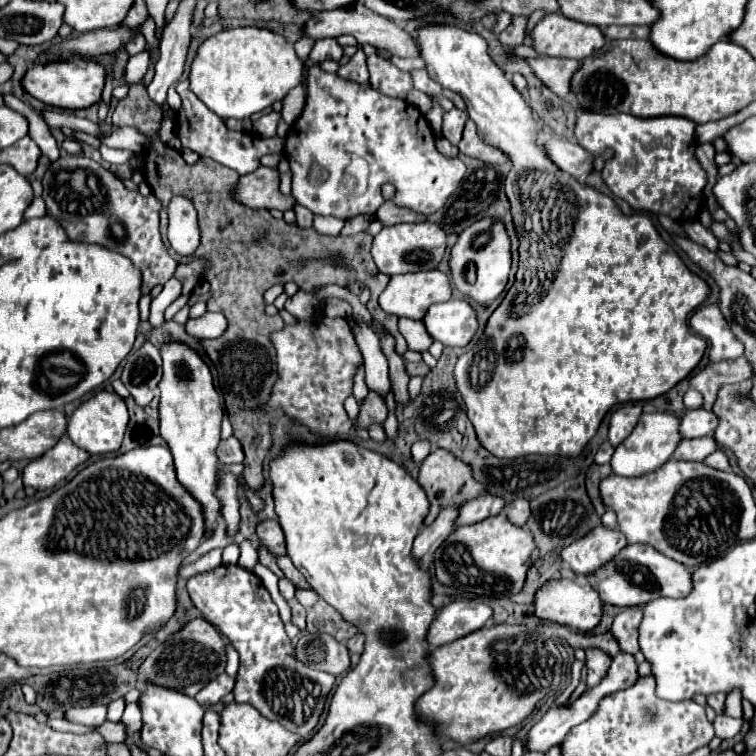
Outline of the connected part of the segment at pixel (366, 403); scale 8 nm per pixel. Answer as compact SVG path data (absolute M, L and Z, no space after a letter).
M369 391L369 395L363 399L361 403L361 413L359 413L359 425L363 427L369 427L369 423L373 421L379 421L383 423L387 419L387 405L385 405L385 399L375 393L375 391Z

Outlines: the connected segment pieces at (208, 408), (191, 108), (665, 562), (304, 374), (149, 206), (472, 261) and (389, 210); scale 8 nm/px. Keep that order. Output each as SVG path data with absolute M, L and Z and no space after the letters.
M165 343L161 347L163 357L163 379L159 383L161 401L161 437L167 441L171 455L175 459L177 481L199 501L205 519L207 537L213 533L213 523L221 513L221 501L215 495L219 485L221 463L215 455L217 445L221 441L221 401L219 393L213 387L213 379L209 367L203 359L183 343Z
M179 81L175 85L175 91L181 95L181 109L177 111L177 137L181 139L183 147L195 151L199 157L209 157L229 169L235 169L239 175L247 175L259 167L261 155L267 153L281 153L283 151L283 139L281 137L269 137L263 139L257 133L241 133L227 129L225 121L211 113L189 89L189 81Z
M627 545L611 563L595 571L589 577L589 583L601 595L603 603L617 607L635 607L659 597L685 597L691 593L691 571L689 567L665 557L649 545Z
M323 317L319 323L297 321L297 325L285 325L285 329L273 333L271 339L277 349L279 381L269 405L283 407L289 417L299 419L323 439L347 435L351 419L343 409L343 401L351 395L357 365L363 363L347 319Z
M65 155L59 161L51 163L47 173L43 175L43 201L47 205L47 215L51 215L53 219L59 221L59 225L65 229L65 233L71 241L103 245L103 247L131 259L131 263L135 267L139 267L139 271L141 271L141 281L143 281L141 293L143 295L151 293L151 289L155 285L163 285L173 277L177 263L167 253L167 247L163 245L161 235L159 235L159 211L161 211L159 201L153 195L143 197L139 191L125 189L123 183L111 171L103 169L93 159L87 159L81 155Z
M483 217L483 219L475 221L471 227L467 227L451 249L449 265L451 265L453 283L461 293L471 297L479 305L495 301L503 293L503 289L509 281L511 259L513 259L511 257L511 239L507 235L505 225L499 219Z
M387 199L381 207L379 207L379 211L375 213L377 215L377 219L383 223L383 225L397 225L397 223L421 223L421 221L425 221L427 217L421 213L415 213L415 211L411 211L411 209L403 209L403 207L399 207L399 205L395 205L393 203L393 199Z

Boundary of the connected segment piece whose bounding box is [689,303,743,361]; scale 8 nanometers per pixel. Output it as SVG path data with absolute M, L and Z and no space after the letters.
M717 303L701 305L693 317L691 327L695 333L711 341L711 361L721 359L737 359L743 355L743 345L737 341L737 337L731 333L725 317L719 311Z

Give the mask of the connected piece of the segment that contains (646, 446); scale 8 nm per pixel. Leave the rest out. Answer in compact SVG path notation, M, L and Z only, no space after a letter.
M671 411L643 413L633 433L619 447L615 447L615 453L611 457L613 473L623 475L623 477L639 477L643 473L651 473L659 469L673 455L679 441L683 439L679 433L679 421L681 419Z

